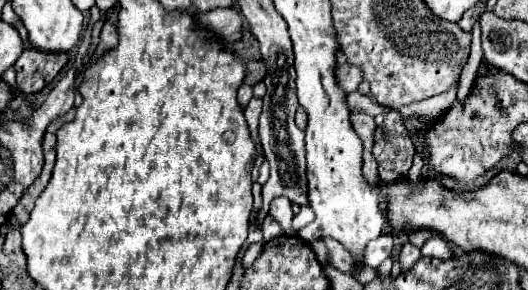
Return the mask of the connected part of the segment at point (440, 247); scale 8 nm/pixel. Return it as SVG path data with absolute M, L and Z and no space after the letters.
M432 235L422 245L422 255L426 255L426 257L438 257L438 259L450 259L450 257L454 257L454 253L450 251L450 247L442 239L442 235Z

